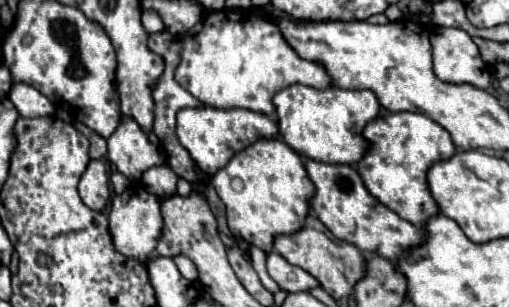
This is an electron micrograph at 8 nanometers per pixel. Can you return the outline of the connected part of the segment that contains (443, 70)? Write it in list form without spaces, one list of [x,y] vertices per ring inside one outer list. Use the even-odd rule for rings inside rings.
[[[437,26],[431,30],[431,46],[433,46],[433,70],[439,80],[453,84],[473,84],[477,88],[487,88],[491,82],[491,68],[481,60],[477,44],[465,30]]]

